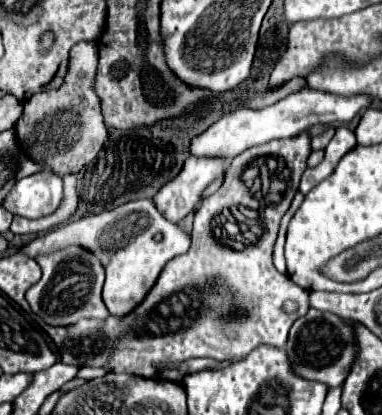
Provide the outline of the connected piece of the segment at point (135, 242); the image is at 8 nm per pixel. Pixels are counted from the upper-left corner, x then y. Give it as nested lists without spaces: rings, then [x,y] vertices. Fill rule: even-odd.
[[[139,199],[117,206],[113,210],[105,210],[101,214],[67,222],[55,228],[53,232],[47,232],[29,242],[23,248],[23,254],[35,258],[41,252],[55,252],[59,248],[65,248],[67,244],[79,244],[99,256],[107,274],[103,286],[105,306],[111,312],[111,316],[123,318],[143,302],[147,292],[155,286],[155,280],[159,278],[159,272],[165,268],[165,264],[177,254],[189,250],[191,236],[179,224],[169,222],[155,208],[152,199]],[[157,234],[163,234],[159,242],[155,240]]]

